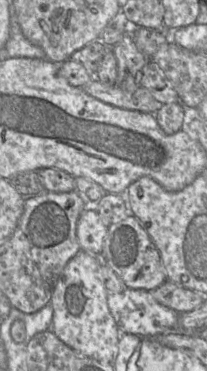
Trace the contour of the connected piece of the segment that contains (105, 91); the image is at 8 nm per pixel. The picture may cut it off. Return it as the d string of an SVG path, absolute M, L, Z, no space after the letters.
M131 27L123 38L112 47L112 50L117 60L117 78L114 84L104 84L98 79L93 78L81 88L92 97L112 106L155 114L163 104L157 101L151 93L141 85L143 67L148 61L148 58L136 47L131 36Z

